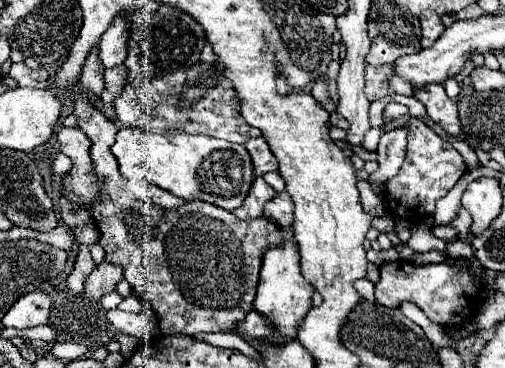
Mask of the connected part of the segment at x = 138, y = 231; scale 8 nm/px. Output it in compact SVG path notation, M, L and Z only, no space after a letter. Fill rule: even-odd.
M82 92L76 94L74 114L78 118L78 128L86 132L86 136L92 140L90 156L94 164L94 174L100 180L100 190L98 190L98 198L90 206L90 214L100 230L100 244L106 250L104 260L124 268L124 278L130 282L134 294L146 300L154 308L162 336L168 332L180 332L188 336L200 332L236 334L238 322L242 322L246 314L252 310L262 254L266 252L266 248L276 246L280 242L278 224L274 224L266 216L254 220L238 220L232 212L202 200L184 202L176 210L162 210L158 206L130 200L124 188L126 180L118 172L118 162L110 150L112 144L116 142L116 132L118 132L116 124L108 120L100 110L96 110L90 104L90 100L84 98Z

